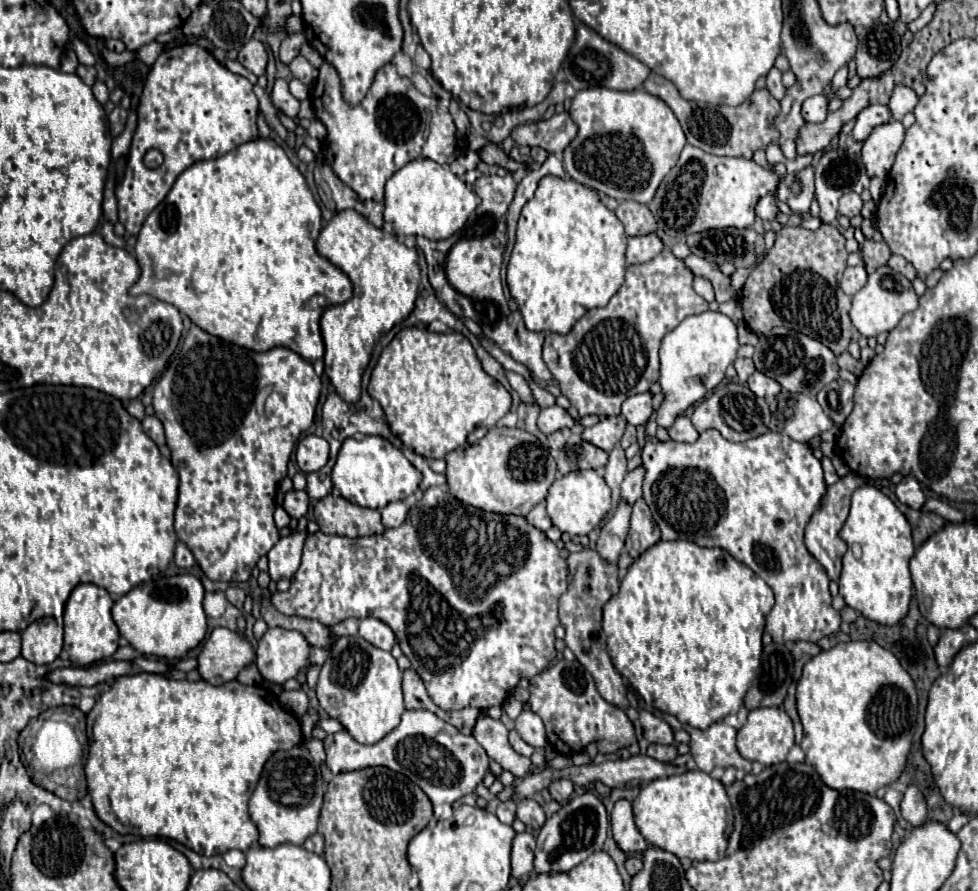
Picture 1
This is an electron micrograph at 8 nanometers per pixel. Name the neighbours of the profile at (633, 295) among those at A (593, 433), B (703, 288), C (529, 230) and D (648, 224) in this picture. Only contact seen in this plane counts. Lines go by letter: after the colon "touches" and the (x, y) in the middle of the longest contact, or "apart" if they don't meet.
A: touches (611, 415)
B: touches (697, 292)
C: touches (591, 309)
D: apart

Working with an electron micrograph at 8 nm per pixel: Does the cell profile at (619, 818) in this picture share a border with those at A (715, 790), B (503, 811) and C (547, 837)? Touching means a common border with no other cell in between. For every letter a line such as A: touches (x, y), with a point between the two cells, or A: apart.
A: touches (635, 823)
B: apart
C: touches (608, 820)

